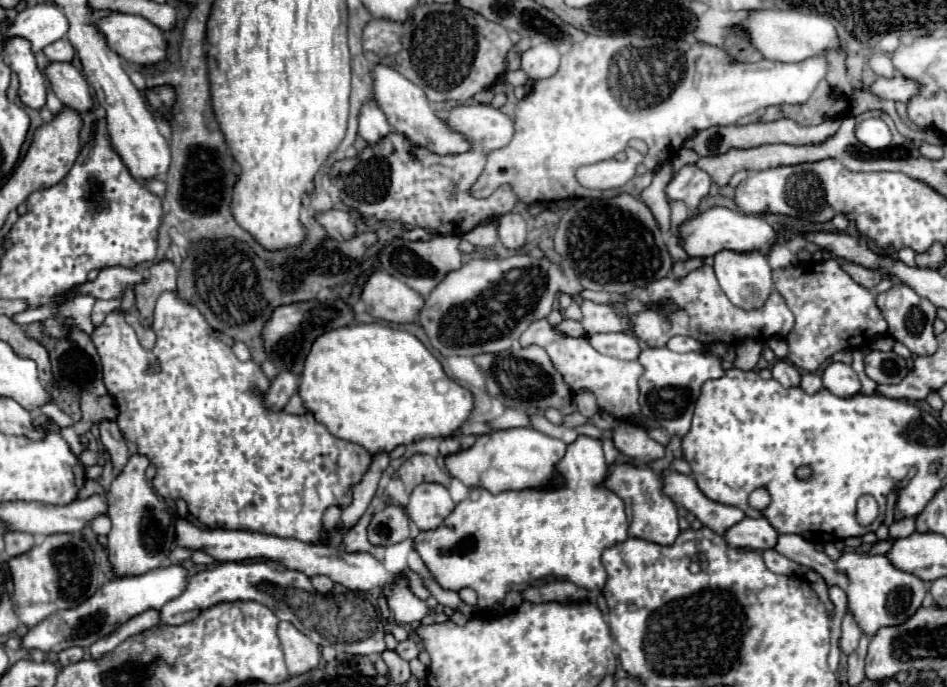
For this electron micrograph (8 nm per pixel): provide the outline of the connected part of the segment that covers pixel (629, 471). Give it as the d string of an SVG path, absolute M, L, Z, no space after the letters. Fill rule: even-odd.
M615 462L607 466L607 476L603 480L603 486L613 490L625 502L625 510L631 518L629 536L657 542L663 546L675 542L675 538L679 536L679 512L673 498L663 492L659 474L655 474L651 468L645 468L645 466ZM633 506L637 506L637 516L633 516Z

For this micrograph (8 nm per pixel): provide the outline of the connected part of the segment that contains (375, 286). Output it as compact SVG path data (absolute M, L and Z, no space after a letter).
M383 270L369 276L361 300L371 316L395 324L415 322L419 310L425 306L425 298L419 292L411 290L407 284Z

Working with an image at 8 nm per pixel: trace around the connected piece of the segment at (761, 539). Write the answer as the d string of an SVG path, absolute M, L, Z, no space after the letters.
M743 518L739 524L727 530L725 540L735 548L751 550L771 550L777 546L779 532L767 522L767 518Z

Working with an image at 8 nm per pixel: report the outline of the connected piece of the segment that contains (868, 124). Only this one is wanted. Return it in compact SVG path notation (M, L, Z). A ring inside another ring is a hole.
M867 118L857 126L857 138L859 142L863 142L867 148L871 150L879 150L889 146L891 142L891 130L887 128L887 124L881 118Z

